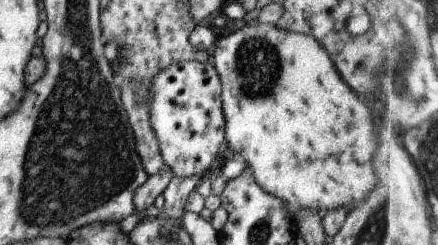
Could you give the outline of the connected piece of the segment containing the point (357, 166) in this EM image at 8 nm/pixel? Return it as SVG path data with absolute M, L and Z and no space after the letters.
M249 22L242 28L226 34L226 36L219 36L215 46L210 51L210 60L215 66L221 82L226 146L230 148L232 154L238 154L245 163L249 164L255 183L264 192L285 200L293 210L318 209L319 212L325 213L330 209L338 208L338 206L348 206L348 204L360 202L368 194L368 190L374 188L376 176L372 170L372 154L376 150L378 140L374 138L376 134L374 134L370 110L356 94L352 94L350 86L340 78L339 68L332 64L328 51L312 35L287 31L273 24Z

